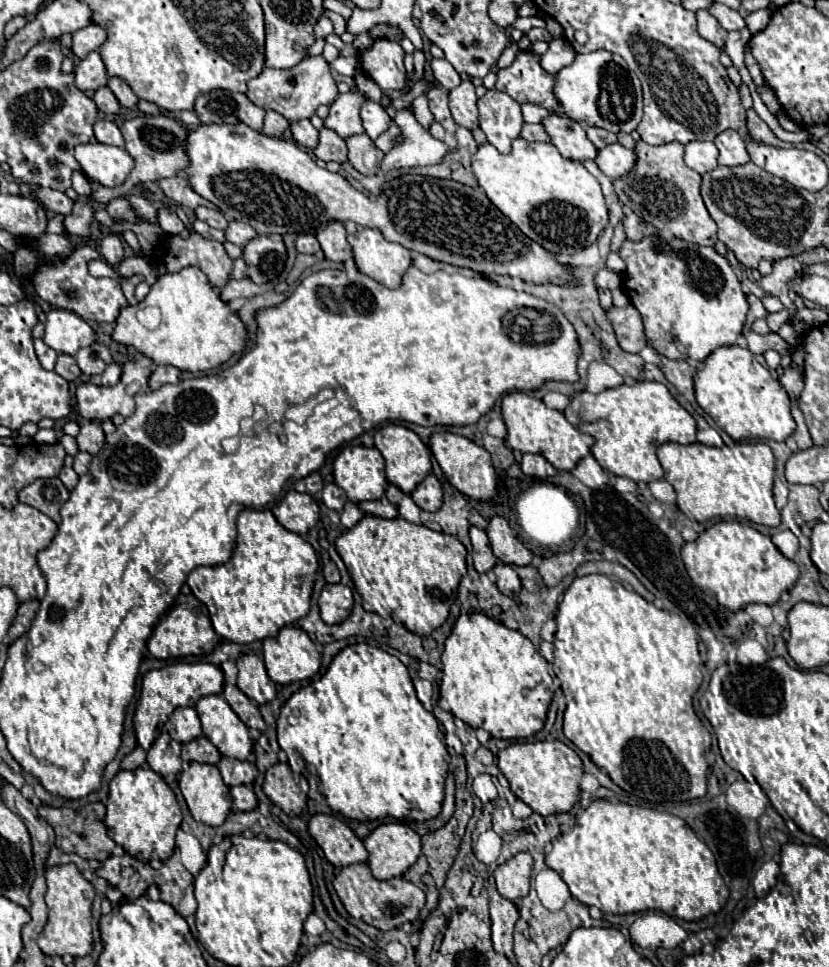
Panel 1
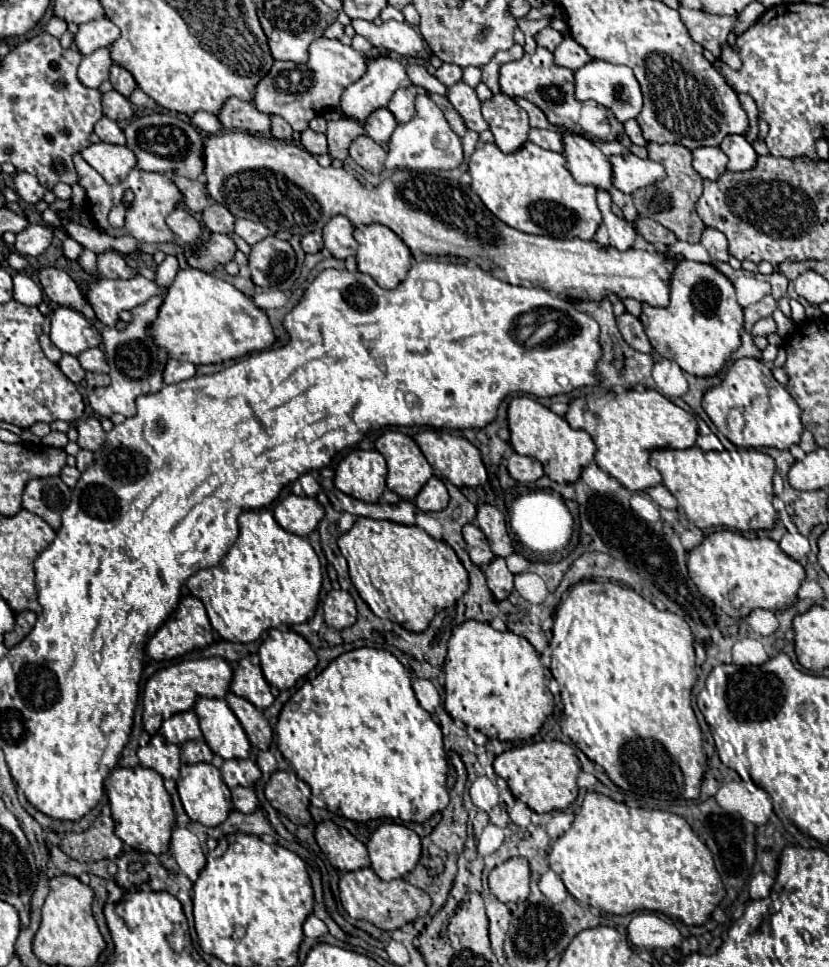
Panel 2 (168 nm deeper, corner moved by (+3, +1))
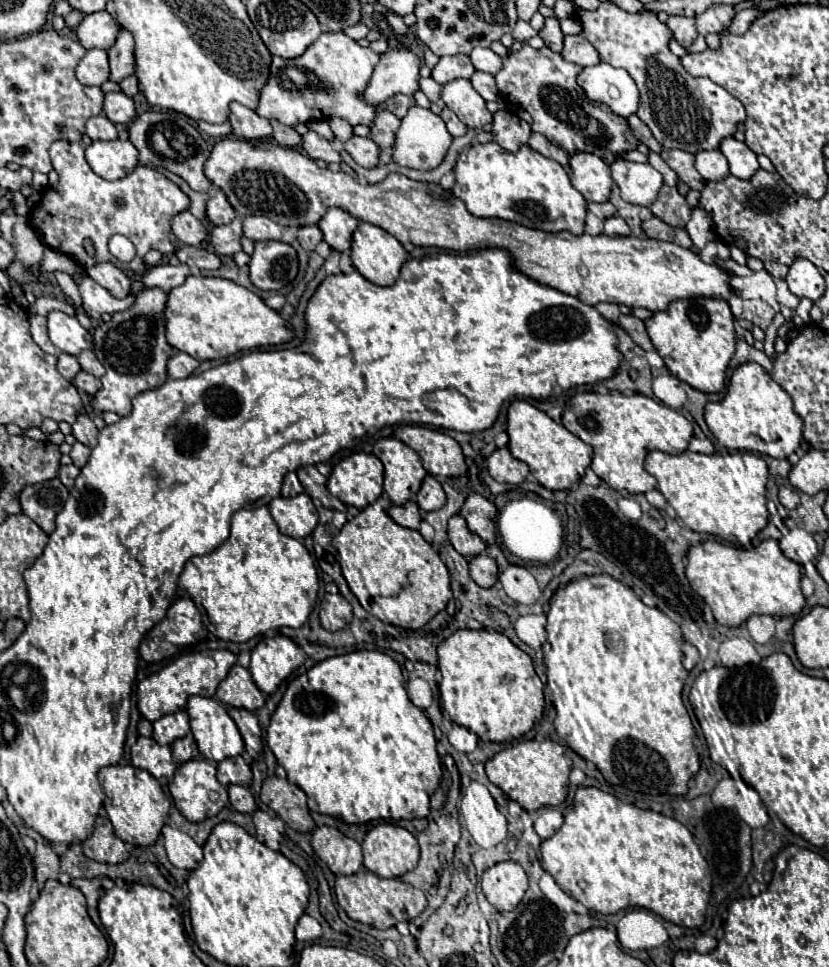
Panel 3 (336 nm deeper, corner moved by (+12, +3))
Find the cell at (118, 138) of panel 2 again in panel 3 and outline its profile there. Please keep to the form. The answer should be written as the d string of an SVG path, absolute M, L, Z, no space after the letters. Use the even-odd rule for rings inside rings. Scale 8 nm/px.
M96 115L86 121L86 135L90 139L102 139L102 141L118 139L118 131L116 131L114 123L110 123L104 115Z

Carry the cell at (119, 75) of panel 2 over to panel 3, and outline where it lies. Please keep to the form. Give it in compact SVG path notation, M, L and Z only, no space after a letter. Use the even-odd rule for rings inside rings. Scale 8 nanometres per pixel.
M120 31L116 43L108 49L110 61L110 81L120 83L122 79L134 75L134 39L128 31Z

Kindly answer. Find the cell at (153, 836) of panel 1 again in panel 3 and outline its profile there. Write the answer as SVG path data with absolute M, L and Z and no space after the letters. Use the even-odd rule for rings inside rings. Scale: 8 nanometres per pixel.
M110 765L98 771L98 779L104 787L104 809L114 825L116 837L130 845L154 845L168 817L170 801L164 795L158 781L144 769L132 765Z

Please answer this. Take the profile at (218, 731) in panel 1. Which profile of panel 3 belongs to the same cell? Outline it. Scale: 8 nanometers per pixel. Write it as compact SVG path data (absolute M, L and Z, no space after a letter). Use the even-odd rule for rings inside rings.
M198 695L190 697L186 711L190 715L196 745L208 761L218 763L244 751L244 741L236 729L236 723L216 699Z

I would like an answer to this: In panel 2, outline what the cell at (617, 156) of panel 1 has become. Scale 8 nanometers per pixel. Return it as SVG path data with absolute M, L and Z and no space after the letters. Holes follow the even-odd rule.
M633 153L615 155L609 161L613 165L613 185L627 195L633 195L633 191L665 179L665 169L661 163L639 159Z

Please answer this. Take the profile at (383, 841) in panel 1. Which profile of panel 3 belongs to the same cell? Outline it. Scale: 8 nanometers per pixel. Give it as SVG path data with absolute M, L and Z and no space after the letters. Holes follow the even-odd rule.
M380 823L362 841L364 867L378 877L402 877L418 863L418 841L400 825Z

